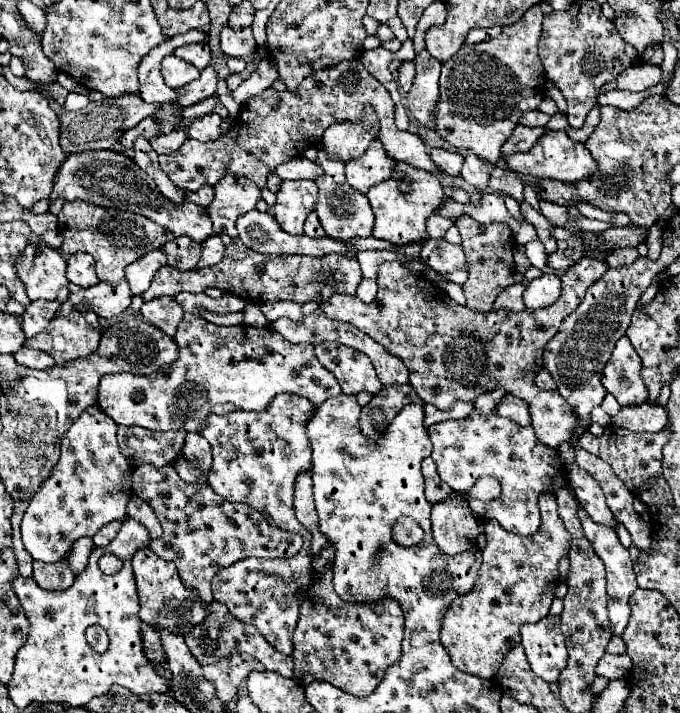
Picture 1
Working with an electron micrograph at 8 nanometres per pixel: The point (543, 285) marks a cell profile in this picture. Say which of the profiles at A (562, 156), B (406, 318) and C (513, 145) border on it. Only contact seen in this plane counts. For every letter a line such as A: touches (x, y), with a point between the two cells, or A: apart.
A: apart
B: touches (553, 302)
C: apart

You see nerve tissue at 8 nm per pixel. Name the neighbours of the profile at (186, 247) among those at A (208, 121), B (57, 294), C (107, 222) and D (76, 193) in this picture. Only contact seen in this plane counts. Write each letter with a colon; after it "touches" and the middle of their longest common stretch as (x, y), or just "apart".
A: apart
B: apart
C: touches (168, 241)
D: touches (189, 237)

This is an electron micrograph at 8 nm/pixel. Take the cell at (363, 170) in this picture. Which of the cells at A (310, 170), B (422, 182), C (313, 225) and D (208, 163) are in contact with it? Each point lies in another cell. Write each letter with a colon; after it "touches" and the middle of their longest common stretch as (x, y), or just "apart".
A: apart
B: touches (385, 180)
C: apart
D: touches (384, 149)

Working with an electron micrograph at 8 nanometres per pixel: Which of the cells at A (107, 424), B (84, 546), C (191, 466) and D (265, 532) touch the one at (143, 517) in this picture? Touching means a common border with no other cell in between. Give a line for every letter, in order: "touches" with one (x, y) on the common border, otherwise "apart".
A: touches (127, 504)
B: apart
C: apart
D: touches (154, 512)

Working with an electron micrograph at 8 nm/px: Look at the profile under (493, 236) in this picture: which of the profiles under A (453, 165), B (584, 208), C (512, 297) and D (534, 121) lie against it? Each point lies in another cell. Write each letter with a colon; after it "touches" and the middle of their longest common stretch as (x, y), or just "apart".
A: apart
B: apart
C: touches (500, 293)
D: apart

